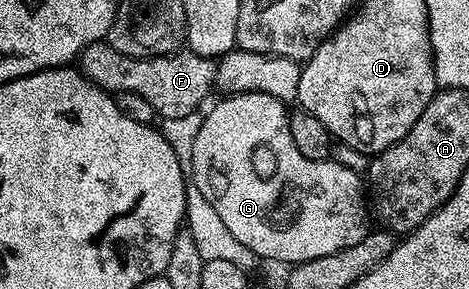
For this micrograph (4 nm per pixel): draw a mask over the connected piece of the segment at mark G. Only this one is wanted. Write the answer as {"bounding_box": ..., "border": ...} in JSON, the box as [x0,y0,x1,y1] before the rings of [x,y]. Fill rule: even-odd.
{"bounding_box":[189,92,369,264],"border":[[[261,92],[228,94],[218,100],[220,102],[204,116],[203,123],[200,124],[199,131],[196,132],[195,139],[191,142],[189,178],[193,185],[201,188],[201,196],[205,196],[205,200],[209,200],[209,204],[213,204],[214,210],[217,211],[217,216],[221,216],[225,228],[229,228],[229,232],[233,232],[233,236],[237,236],[237,240],[241,240],[241,244],[245,244],[245,248],[253,251],[256,259],[272,258],[275,262],[287,262],[286,264],[317,260],[321,256],[330,256],[332,252],[341,252],[341,248],[349,248],[349,244],[357,244],[357,240],[361,240],[369,233],[369,225],[367,226],[369,202],[365,197],[364,179],[360,175],[359,179],[349,167],[342,166],[341,163],[335,162],[336,160],[318,162],[301,156],[297,144],[293,144],[289,110],[284,102]]]}

